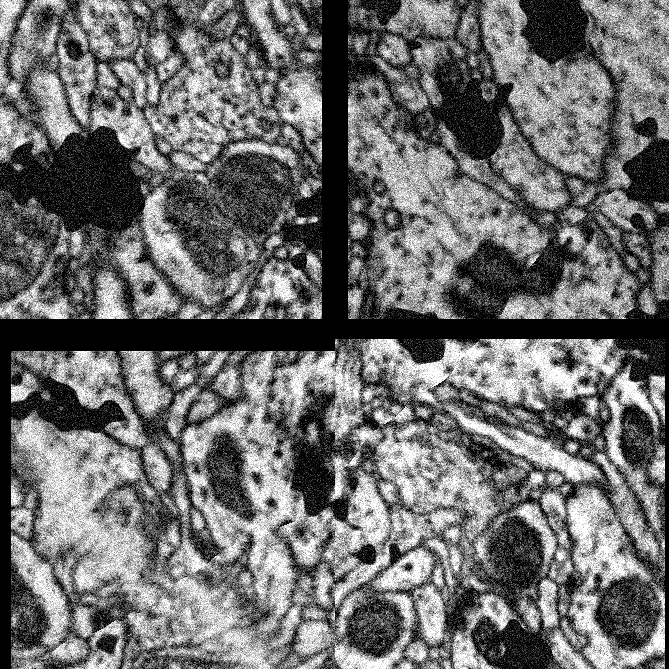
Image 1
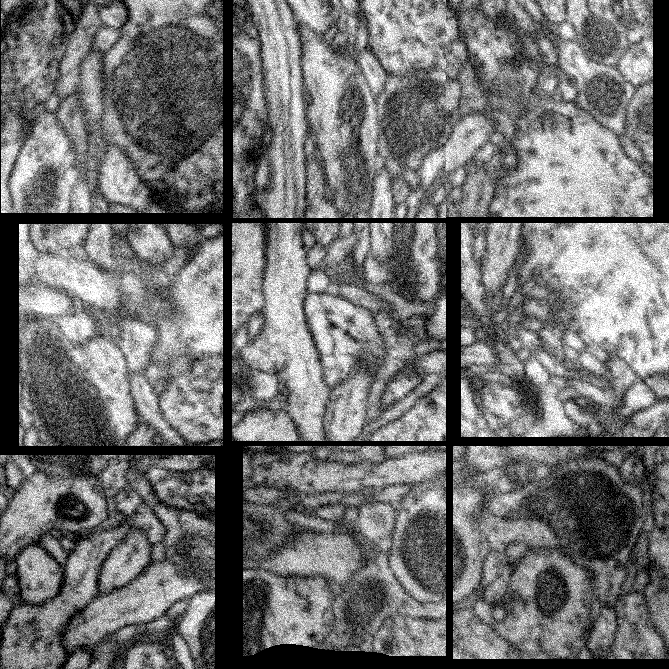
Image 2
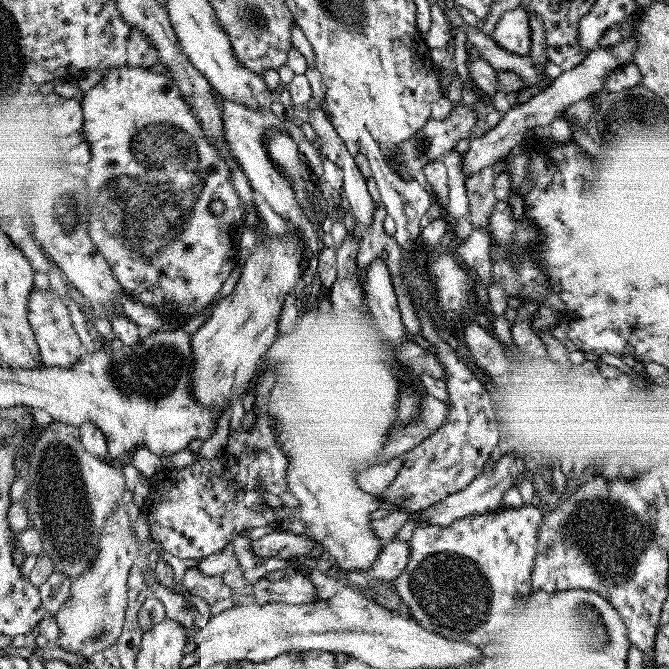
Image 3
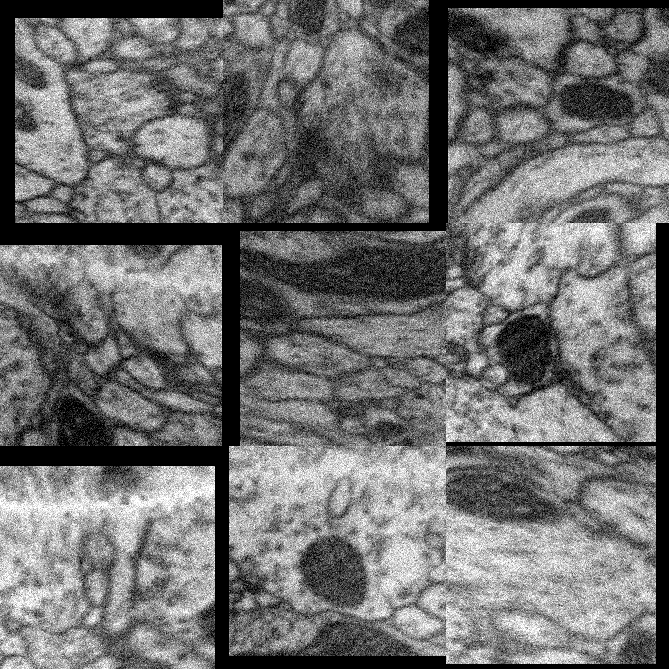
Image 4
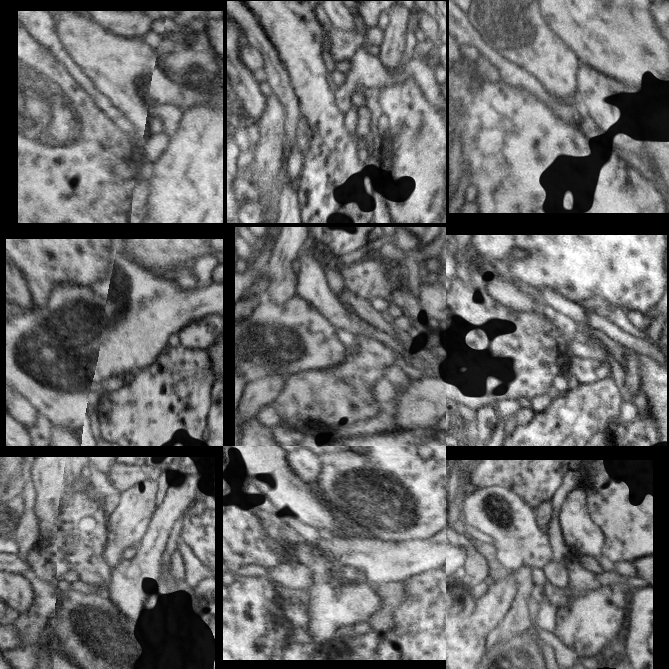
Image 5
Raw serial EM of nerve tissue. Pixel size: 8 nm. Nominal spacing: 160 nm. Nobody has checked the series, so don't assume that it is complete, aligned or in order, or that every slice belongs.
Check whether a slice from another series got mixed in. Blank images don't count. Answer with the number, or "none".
4

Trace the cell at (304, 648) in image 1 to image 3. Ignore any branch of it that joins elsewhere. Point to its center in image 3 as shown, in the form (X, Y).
(391, 566)

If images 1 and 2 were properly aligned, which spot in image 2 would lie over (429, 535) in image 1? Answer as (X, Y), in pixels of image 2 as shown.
(499, 486)

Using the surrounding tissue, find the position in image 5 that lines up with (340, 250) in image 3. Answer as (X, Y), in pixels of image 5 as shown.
(253, 189)

